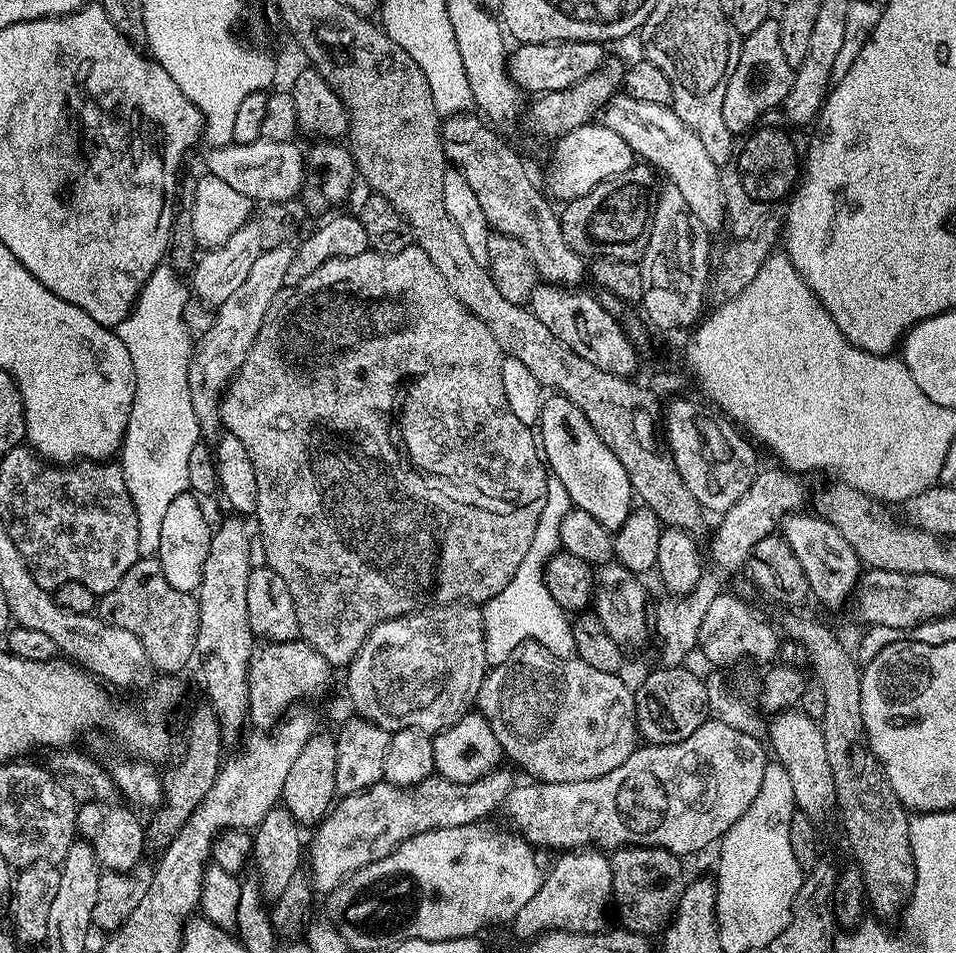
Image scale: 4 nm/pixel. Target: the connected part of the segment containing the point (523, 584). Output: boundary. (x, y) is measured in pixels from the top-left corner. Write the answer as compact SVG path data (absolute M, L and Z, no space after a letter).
M549 475L546 482L545 505L539 515L538 526L535 527L534 538L530 542L530 551L526 558L522 558L522 566L518 566L514 578L506 582L506 586L494 598L484 601L482 611L484 614L486 654L489 661L499 662L511 657L513 650L519 644L533 640L550 650L551 654L565 657L575 657L574 634L572 633L572 620L569 613L550 598L550 590L544 585L544 565L554 553L561 551L560 531L562 518L574 507L568 488L558 482L558 478Z

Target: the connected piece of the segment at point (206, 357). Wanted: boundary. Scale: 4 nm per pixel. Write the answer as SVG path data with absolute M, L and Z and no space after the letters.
M291 243L265 248L258 262L254 262L246 282L242 282L242 286L238 286L238 290L234 290L234 294L230 294L230 298L226 298L226 302L222 302L215 309L210 330L206 330L206 334L202 334L195 341L192 361L188 367L190 402L194 402L194 414L205 437L215 437L221 427L220 402L224 399L233 376L246 362L262 328L267 308L285 287L284 275L286 270L290 270L290 262L295 253L296 249Z

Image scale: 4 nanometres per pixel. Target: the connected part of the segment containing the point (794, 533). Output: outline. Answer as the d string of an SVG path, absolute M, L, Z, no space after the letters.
M797 510L785 516L782 521L782 535L806 573L811 599L816 599L828 608L840 608L843 604L845 607L851 601L856 584L860 581L862 565L850 542L846 542L842 534L838 534L836 527L824 519L823 515L815 515L811 516L808 510Z

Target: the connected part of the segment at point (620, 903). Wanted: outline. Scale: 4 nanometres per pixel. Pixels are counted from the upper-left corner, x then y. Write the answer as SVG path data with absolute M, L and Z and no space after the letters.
M634 846L617 848L610 856L614 912L620 915L619 927L645 934L659 933L671 920L675 904L684 889L681 859L665 848Z

